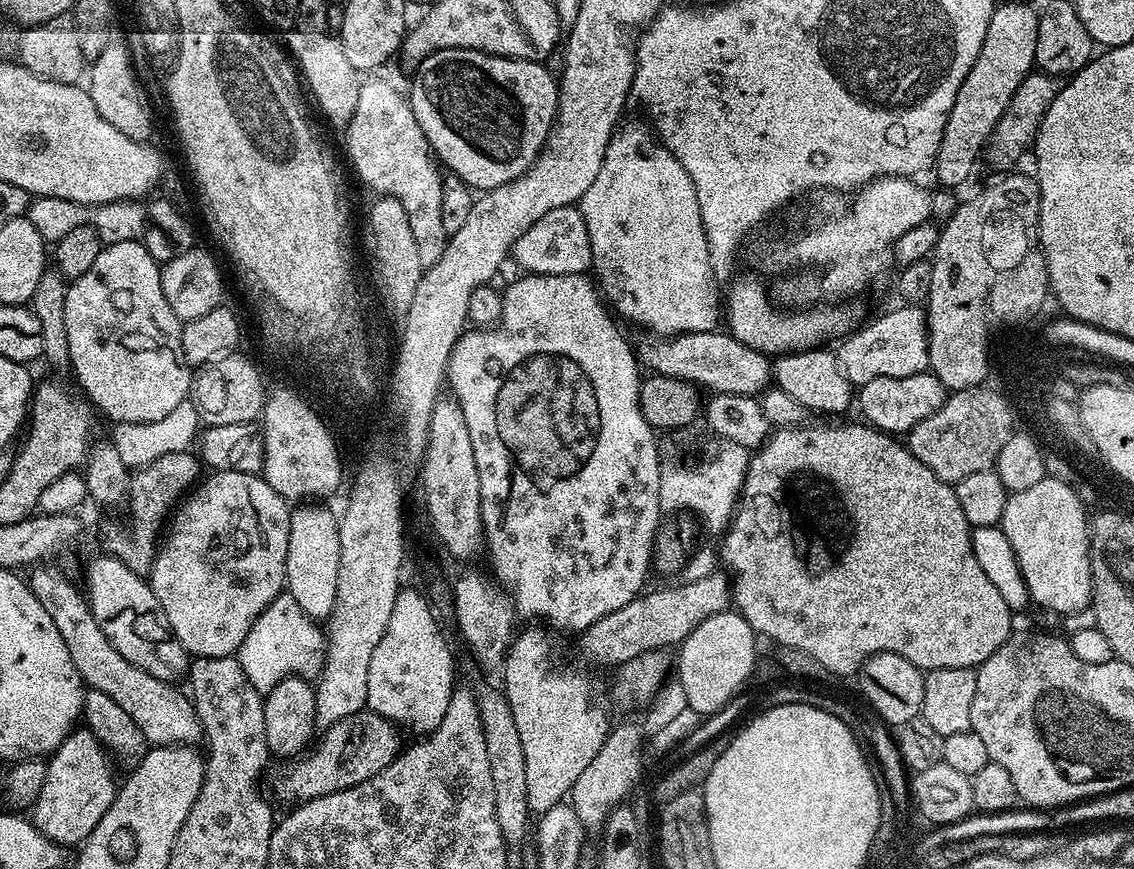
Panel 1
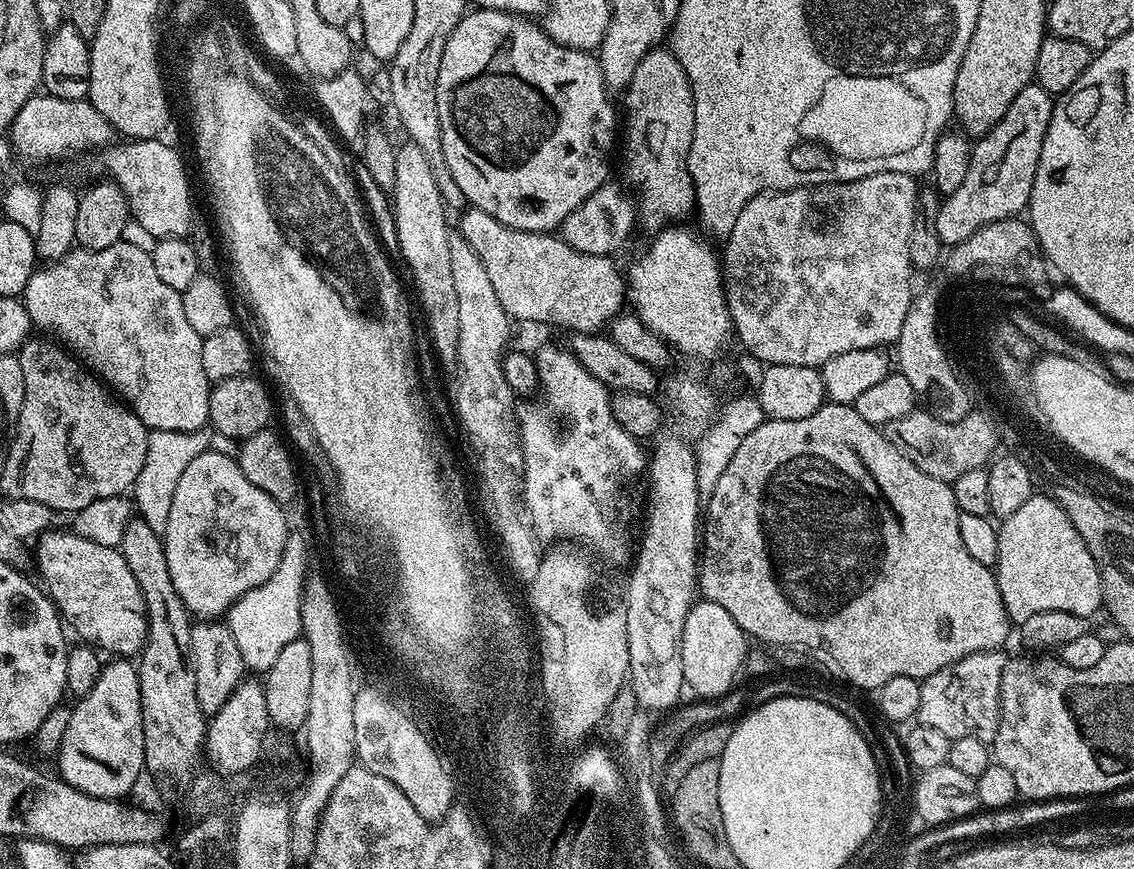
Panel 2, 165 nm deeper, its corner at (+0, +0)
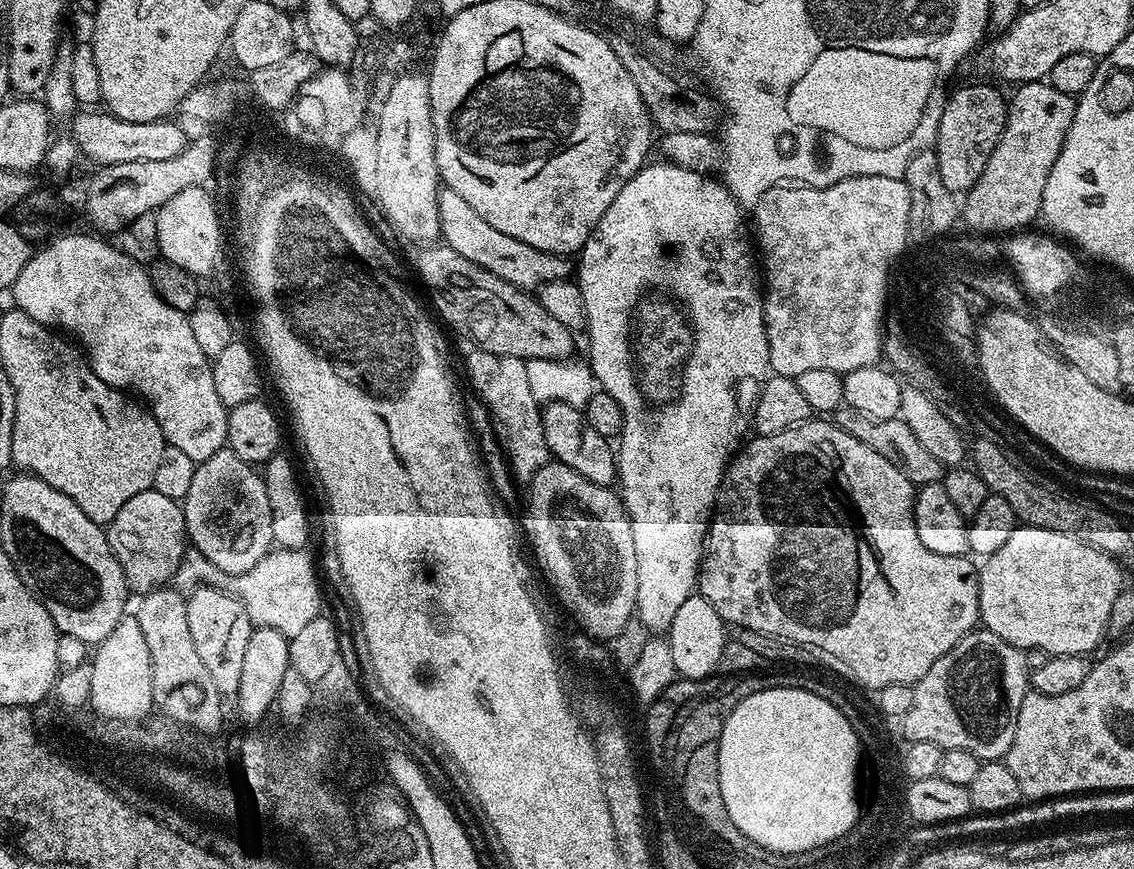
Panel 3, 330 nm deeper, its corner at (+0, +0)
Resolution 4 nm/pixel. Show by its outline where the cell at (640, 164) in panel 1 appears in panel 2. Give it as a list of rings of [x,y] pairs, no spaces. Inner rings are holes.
[[[651,48],[638,62],[634,78],[626,89],[628,121],[622,124],[624,176],[640,187],[638,220],[659,230],[673,222],[684,222],[698,204],[698,189],[688,162],[690,142],[694,142],[694,98],[686,70],[671,50]]]

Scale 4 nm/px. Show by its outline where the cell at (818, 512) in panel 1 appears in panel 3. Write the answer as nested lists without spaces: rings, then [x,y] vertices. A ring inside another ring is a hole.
[[[809,418],[804,423],[795,424],[794,427],[782,430],[773,436],[757,435],[755,439],[752,441],[749,439],[733,455],[728,469],[724,471],[724,479],[720,481],[720,492],[716,495],[714,515],[708,525],[708,538],[704,545],[704,559],[700,562],[699,595],[704,596],[706,602],[710,602],[710,606],[714,606],[714,610],[718,610],[718,614],[723,618],[725,625],[732,626],[732,624],[736,624],[737,629],[749,628],[762,634],[780,636],[790,643],[814,646],[825,652],[830,658],[834,658],[834,662],[838,666],[842,666],[844,674],[856,676],[855,681],[859,684],[870,685],[872,690],[882,686],[894,686],[895,684],[915,684],[922,678],[922,674],[926,674],[926,670],[930,670],[930,666],[934,666],[934,662],[938,662],[938,658],[942,658],[942,654],[949,652],[966,633],[973,631],[980,624],[980,573],[977,565],[972,565],[971,562],[973,563],[973,561],[968,556],[947,556],[946,554],[934,554],[934,550],[926,550],[926,546],[922,546],[922,538],[918,538],[918,530],[914,526],[912,507],[916,501],[916,488],[912,480],[906,478],[906,474],[900,469],[895,460],[890,460],[887,456],[878,454],[878,450],[870,450],[870,446],[866,446],[866,442],[858,442],[858,438],[854,438],[854,434],[846,434],[846,430],[842,430],[831,419]]]

